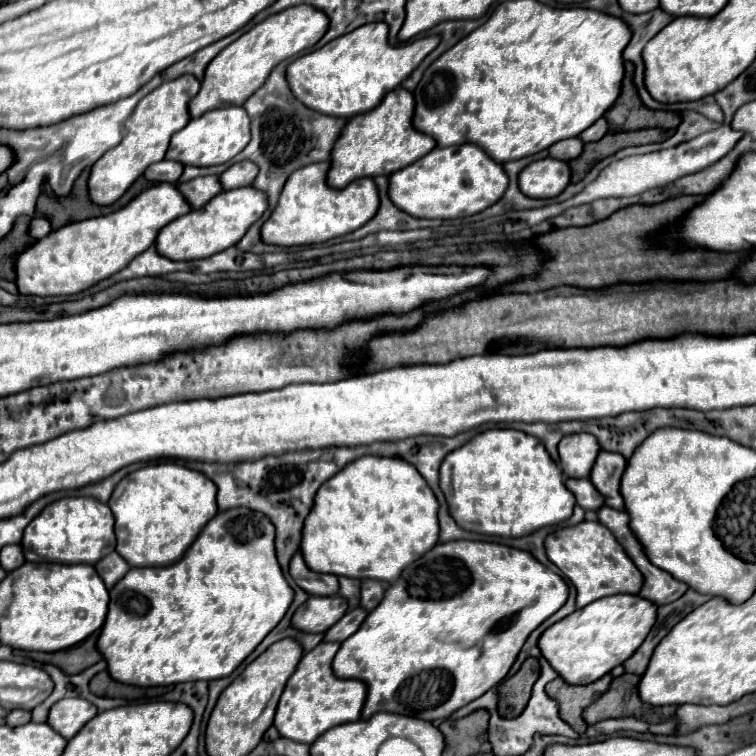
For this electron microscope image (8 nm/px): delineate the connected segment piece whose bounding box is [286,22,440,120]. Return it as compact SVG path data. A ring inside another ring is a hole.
M372 22L294 60L286 70L286 80L306 108L350 120L376 108L386 92L398 88L438 44L440 36L434 34L416 38L404 46L390 46L388 26L384 22Z

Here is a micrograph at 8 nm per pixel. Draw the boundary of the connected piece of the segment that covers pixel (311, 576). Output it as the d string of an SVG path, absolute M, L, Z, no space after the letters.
M298 550L292 560L290 560L290 576L296 580L298 586L302 586L308 594L314 596L332 596L338 592L340 584L338 584L338 576L332 574L320 574L320 572L312 572L304 558L302 552Z

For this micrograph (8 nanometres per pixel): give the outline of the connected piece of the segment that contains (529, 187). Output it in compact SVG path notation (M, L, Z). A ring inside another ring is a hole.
M542 158L528 164L520 176L520 190L530 198L554 198L554 196L538 196L538 194L560 194L570 184L572 170L566 162L556 158Z

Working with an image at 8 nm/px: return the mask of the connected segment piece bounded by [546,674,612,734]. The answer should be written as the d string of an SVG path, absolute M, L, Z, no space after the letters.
M610 674L586 686L572 686L572 684L566 684L562 678L556 678L546 686L546 694L560 704L560 718L572 724L572 728L578 734L584 734L586 722L582 718L582 712L586 710L588 704L592 704L610 688L610 682L612 682Z

